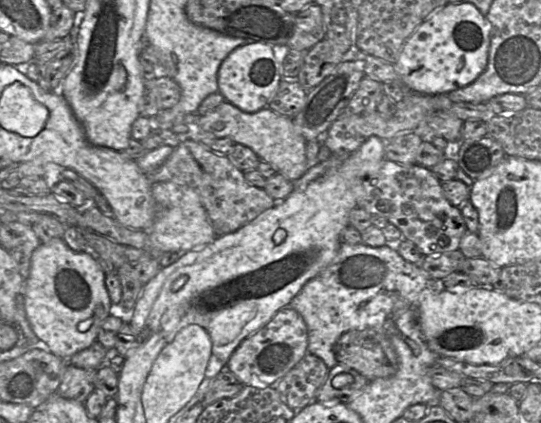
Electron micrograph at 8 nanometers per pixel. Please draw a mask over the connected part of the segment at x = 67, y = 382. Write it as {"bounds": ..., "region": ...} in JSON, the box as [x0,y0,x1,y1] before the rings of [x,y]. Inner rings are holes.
{"bounds":[57,365,97,403],"region":[[[67,365],[57,394],[63,398],[84,403],[95,390],[97,369],[78,368]]]}

